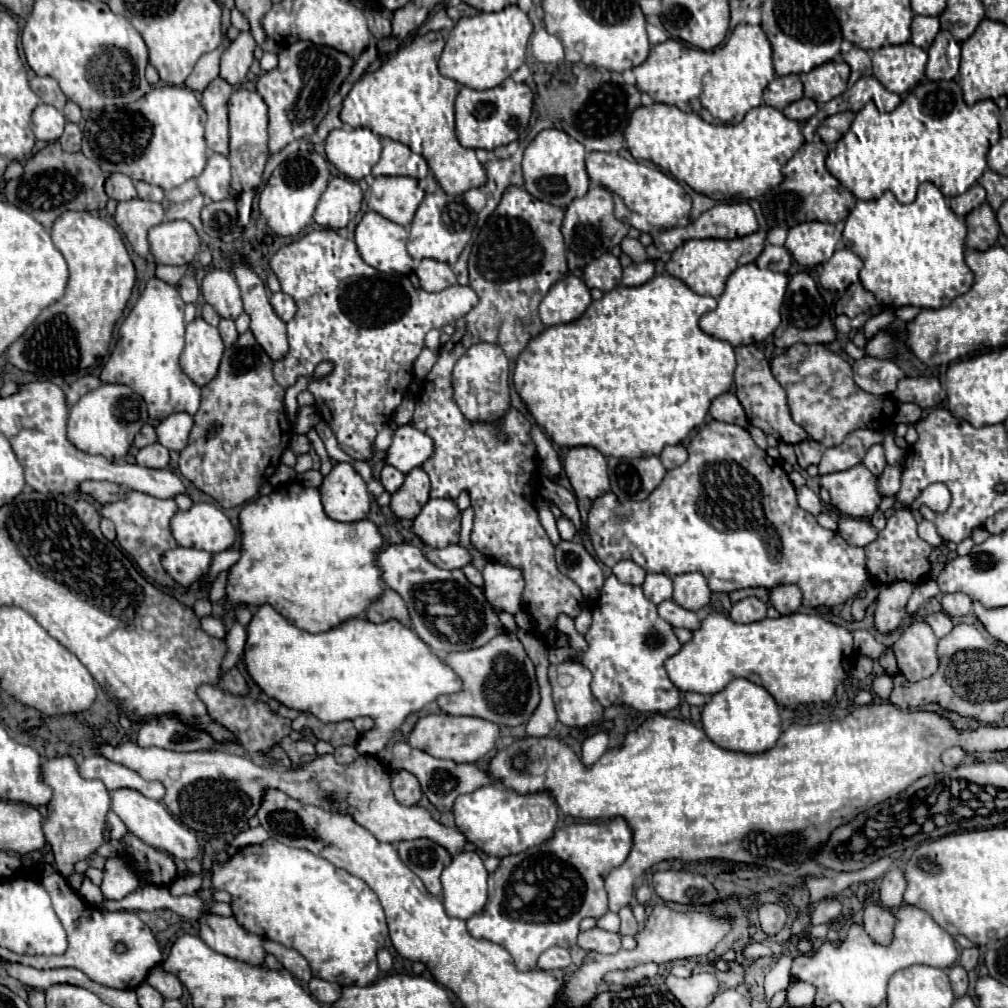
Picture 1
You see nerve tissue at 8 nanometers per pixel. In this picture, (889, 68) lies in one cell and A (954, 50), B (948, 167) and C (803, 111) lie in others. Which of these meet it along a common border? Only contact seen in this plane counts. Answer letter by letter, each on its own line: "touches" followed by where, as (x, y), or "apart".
A: touches (926, 64)
B: touches (914, 86)
C: apart

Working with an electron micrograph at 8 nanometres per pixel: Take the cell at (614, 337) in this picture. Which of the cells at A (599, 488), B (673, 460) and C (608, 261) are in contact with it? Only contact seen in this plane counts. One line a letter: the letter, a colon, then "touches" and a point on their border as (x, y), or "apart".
A: touches (589, 445)
B: touches (670, 445)
C: touches (613, 288)

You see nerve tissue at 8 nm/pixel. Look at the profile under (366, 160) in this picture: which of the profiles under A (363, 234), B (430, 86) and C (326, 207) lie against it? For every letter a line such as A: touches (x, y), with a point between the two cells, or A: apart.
A: apart
B: touches (371, 131)
C: touches (349, 177)

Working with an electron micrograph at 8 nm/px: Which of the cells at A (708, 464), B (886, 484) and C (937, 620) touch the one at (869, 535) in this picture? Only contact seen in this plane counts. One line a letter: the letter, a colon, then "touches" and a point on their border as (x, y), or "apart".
A: touches (847, 541)
B: apart
C: apart

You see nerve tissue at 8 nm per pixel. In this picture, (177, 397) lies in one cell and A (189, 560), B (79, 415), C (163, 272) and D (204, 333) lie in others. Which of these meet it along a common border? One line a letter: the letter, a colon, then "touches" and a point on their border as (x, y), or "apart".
A: apart
B: touches (135, 392)
C: touches (165, 281)
D: touches (181, 365)

